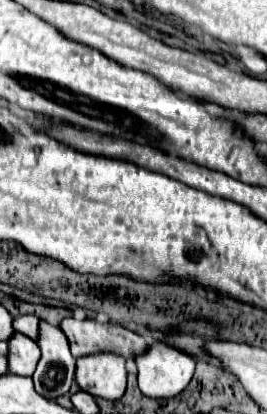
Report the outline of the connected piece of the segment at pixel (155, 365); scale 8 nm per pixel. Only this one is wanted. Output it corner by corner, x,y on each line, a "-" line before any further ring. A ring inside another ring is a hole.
151,344
145,352
135,356
139,368
139,390
151,398
171,398
185,390
193,378
195,360
165,344

